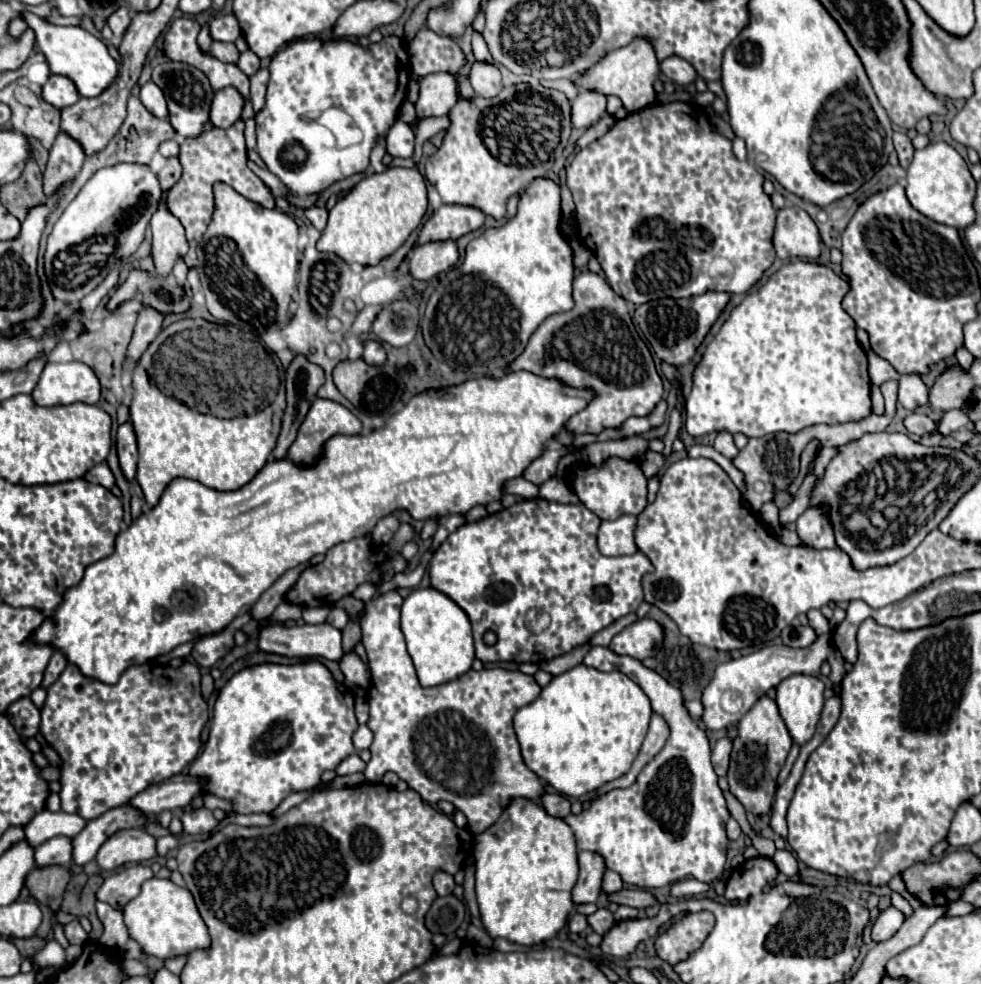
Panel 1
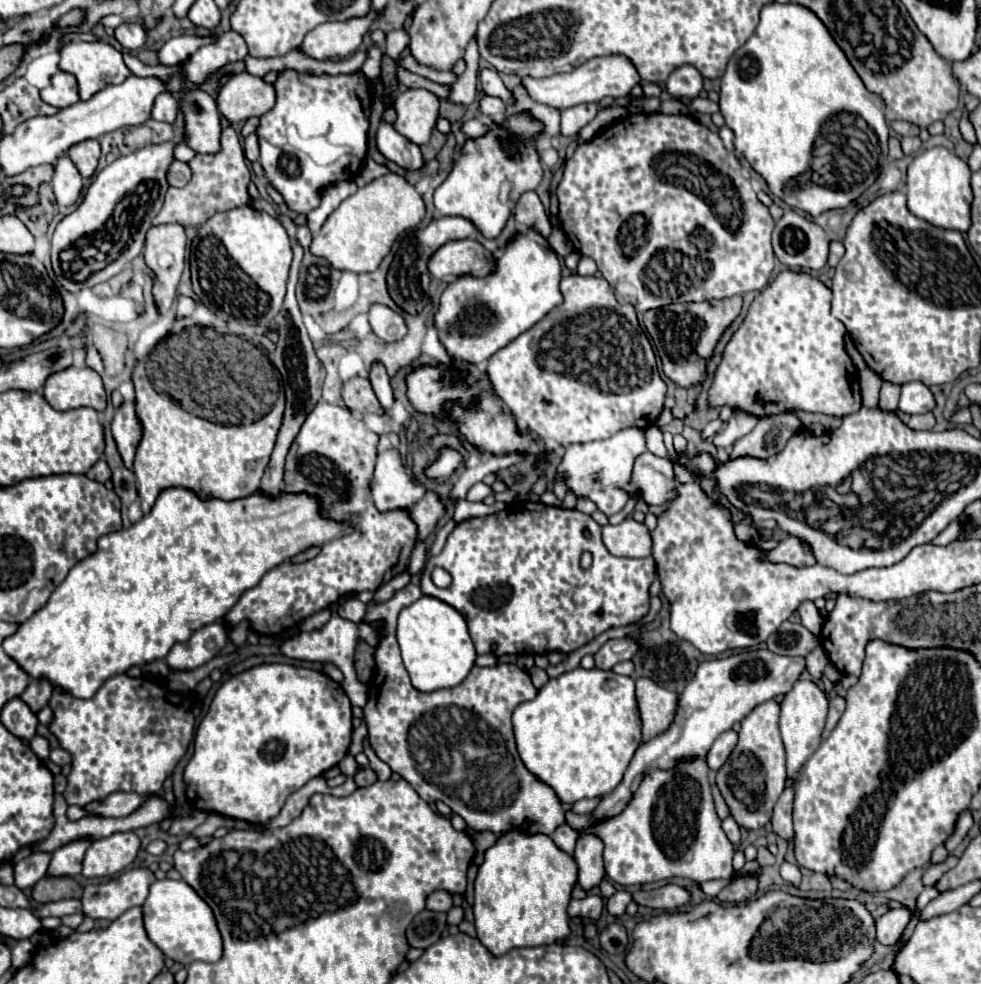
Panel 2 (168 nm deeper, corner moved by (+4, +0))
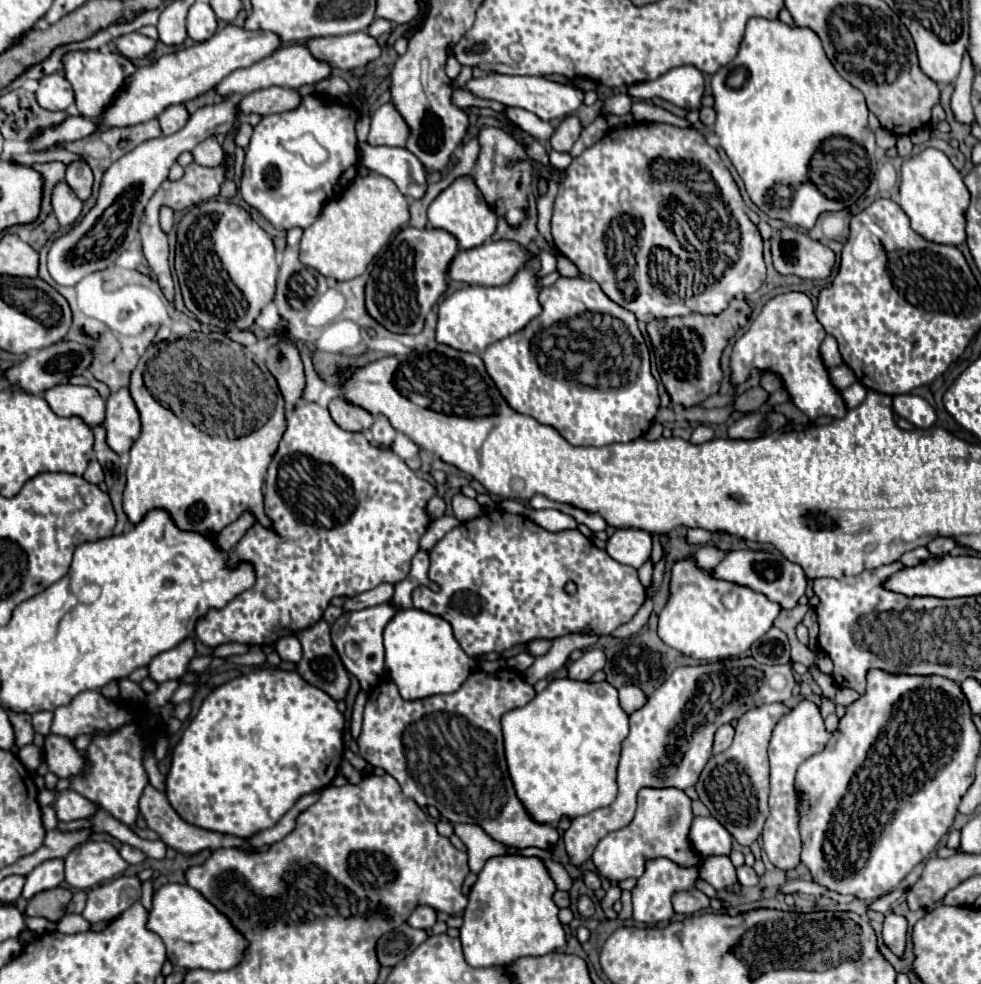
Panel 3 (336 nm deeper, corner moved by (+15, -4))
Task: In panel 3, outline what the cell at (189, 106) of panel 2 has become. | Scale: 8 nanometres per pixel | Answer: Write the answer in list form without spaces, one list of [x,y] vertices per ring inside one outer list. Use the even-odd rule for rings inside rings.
[[[215,137],[205,139],[205,143],[199,143],[191,153],[195,157],[195,163],[199,163],[203,167],[217,167],[225,157],[223,147],[217,143]]]

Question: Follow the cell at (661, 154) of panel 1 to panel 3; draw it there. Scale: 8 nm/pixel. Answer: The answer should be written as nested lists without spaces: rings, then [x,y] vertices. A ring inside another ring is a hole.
[[[637,123],[627,129],[611,129],[599,143],[585,149],[577,159],[573,159],[573,163],[569,165],[569,175],[559,185],[559,193],[553,207],[551,231],[555,247],[573,265],[577,265],[581,277],[591,277],[593,281],[597,281],[609,299],[635,313],[635,317],[643,323],[661,317],[681,317],[691,313],[719,315],[721,311],[727,309],[733,297],[751,295],[765,281],[763,239],[757,227],[745,215],[743,207],[745,205],[741,193],[729,169],[723,165],[719,153],[705,143],[699,131],[681,129],[665,123],[645,123],[645,125]],[[683,163],[689,165],[697,163],[713,175],[717,191],[721,191],[721,199],[725,199],[725,207],[729,207],[729,213],[733,215],[733,219],[737,219],[737,227],[741,231],[741,243],[737,243],[737,251],[733,251],[733,255],[729,255],[729,251],[721,251],[721,247],[713,243],[713,217],[709,215],[709,205],[697,195],[693,195],[689,187],[681,189],[679,179],[671,179],[671,169]],[[673,205],[681,207],[681,211],[675,213],[677,219],[673,213],[669,215]],[[619,265],[633,267],[631,281],[635,281],[637,293],[631,301],[627,299],[617,279]]]

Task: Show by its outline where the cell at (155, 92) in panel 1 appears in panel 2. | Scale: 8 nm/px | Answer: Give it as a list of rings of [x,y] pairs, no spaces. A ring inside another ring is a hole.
[[[160,93],[154,99],[154,105],[152,105],[152,119],[166,121],[166,123],[174,123],[176,115],[178,115],[176,97],[170,95],[170,93]]]

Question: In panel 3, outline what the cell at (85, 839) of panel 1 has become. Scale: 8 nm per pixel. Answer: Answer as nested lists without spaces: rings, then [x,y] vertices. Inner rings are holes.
[[[49,859],[49,861],[41,863],[39,867],[35,867],[27,875],[27,881],[25,881],[21,897],[29,901],[33,895],[37,895],[37,893],[41,893],[45,889],[59,887],[63,883],[63,879],[65,879],[63,859]]]

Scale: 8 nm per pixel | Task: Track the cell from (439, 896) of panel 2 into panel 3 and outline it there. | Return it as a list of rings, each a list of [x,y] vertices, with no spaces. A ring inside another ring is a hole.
[[[417,907],[417,909],[411,913],[411,917],[407,919],[407,923],[409,923],[411,927],[415,927],[415,929],[425,929],[425,931],[429,931],[435,921],[437,921],[437,915],[435,915],[435,911],[433,911],[431,907]]]

